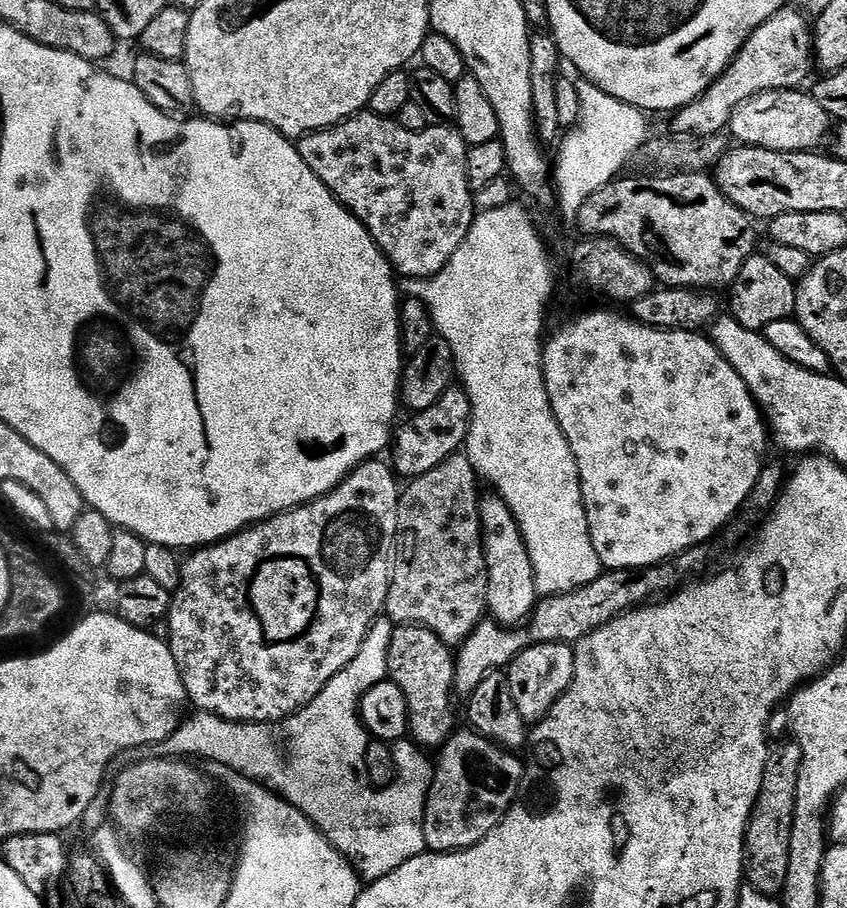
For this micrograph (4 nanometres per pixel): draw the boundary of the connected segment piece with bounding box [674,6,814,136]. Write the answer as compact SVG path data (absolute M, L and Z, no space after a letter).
M785 6L772 15L742 46L742 50L732 59L732 65L723 72L694 102L679 109L675 113L677 133L690 132L693 136L706 134L721 134L729 127L732 115L738 106L742 106L748 99L754 98L766 91L782 91L784 89L799 89L803 80L814 72L814 49L812 38L814 32L810 27L810 20L799 7Z

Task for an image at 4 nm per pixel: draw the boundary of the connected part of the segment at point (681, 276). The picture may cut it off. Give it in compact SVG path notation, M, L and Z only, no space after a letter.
M678 172L649 176L632 174L629 180L611 180L582 206L578 225L585 237L609 236L636 256L651 270L653 277L665 288L693 290L727 289L738 278L742 266L757 251L753 217L747 216L734 202L727 200L711 175L702 172Z

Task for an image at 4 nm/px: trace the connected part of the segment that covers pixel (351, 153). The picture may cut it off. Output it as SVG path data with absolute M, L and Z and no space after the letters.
M365 110L351 116L349 120L341 120L332 128L322 128L318 132L309 132L307 136L299 137L298 147L306 166L310 166L310 170L314 170L314 174L318 174L318 178L338 197L340 203L362 222L362 226L366 226L366 230L372 235L384 257L388 259L389 264L401 277L423 276L427 278L436 276L444 269L446 262L450 262L450 258L454 258L454 250L458 250L458 246L462 246L474 219L474 193L466 178L466 158L468 157L469 145L465 144L455 127L430 126L421 132L415 132L414 130L406 130L401 124L396 123L395 119L375 116L371 110Z

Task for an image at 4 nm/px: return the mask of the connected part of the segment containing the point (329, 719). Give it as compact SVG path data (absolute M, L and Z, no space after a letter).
M387 618L376 620L366 634L366 638L362 642L362 650L358 650L358 654L354 654L354 662L350 662L350 666L346 666L338 674L334 674L334 678L330 678L330 682L326 682L326 686L319 692L305 708L301 708L299 712L295 712L293 716L289 716L283 721L284 728L284 748L271 736L269 725L267 724L241 724L235 720L223 720L221 716L215 716L209 712L193 711L193 716L181 719L179 726L174 730L174 734L170 734L170 738L166 738L161 744L155 745L154 752L160 758L196 758L192 756L201 756L204 760L213 760L214 763L220 764L224 768L233 768L239 776L245 776L251 780L255 780L257 784L277 792L278 795L286 802L290 802L298 810L302 810L302 814L306 814L306 818L310 818L314 822L314 826L324 835L329 842L340 851L352 867L356 869L356 873L360 875L361 881L371 882L378 878L386 878L386 874L390 874L390 870L398 870L398 866L402 866L406 862L410 862L410 858L421 856L426 850L424 843L424 807L426 806L426 798L428 791L432 785L432 774L434 771L433 761L428 761L429 753L421 748L419 744L411 739L395 741L392 748L394 762L396 763L396 775L398 779L388 788L377 790L369 783L365 775L364 755L367 752L367 746L370 741L368 732L364 729L364 724L360 721L360 698L364 696L371 688L378 686L384 680L389 679L388 674L388 655L390 654L390 638L392 637L393 621Z

